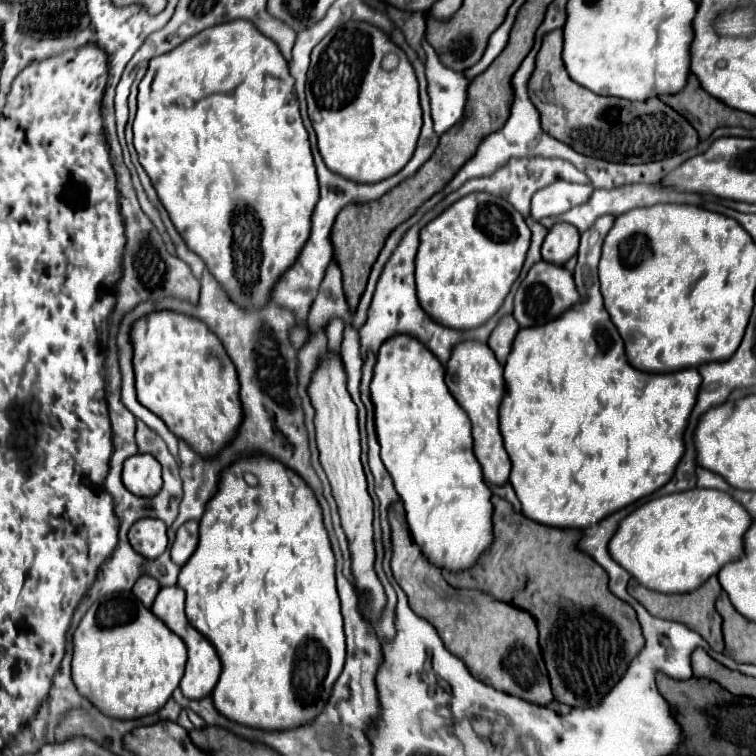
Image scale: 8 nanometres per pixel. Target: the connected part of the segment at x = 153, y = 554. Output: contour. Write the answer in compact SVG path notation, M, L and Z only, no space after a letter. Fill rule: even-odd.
M142 518L142 520L132 524L132 528L128 532L128 540L140 556L154 560L168 546L166 524L162 520L156 520L156 518Z

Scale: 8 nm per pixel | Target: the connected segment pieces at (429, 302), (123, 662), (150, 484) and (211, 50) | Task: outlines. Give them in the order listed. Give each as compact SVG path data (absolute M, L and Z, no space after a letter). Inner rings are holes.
M474 192L454 202L420 232L416 294L422 310L452 330L472 330L486 324L520 276L528 246L530 228L504 198Z
M116 592L100 598L90 610L84 614L78 624L74 636L74 652L72 652L72 682L80 690L80 694L90 700L92 706L104 710L104 714L112 718L136 720L142 716L156 714L178 688L178 682L184 674L186 664L186 646L184 642L148 608L140 604L140 600L132 592Z
M136 454L136 456L128 458L124 462L122 482L136 496L142 496L142 498L156 496L162 488L158 460L150 454Z
M234 20L234 22L220 24L220 26L212 26L212 30L204 30L202 34L196 34L194 38L186 40L172 52L152 58L148 72L140 82L138 112L134 118L134 148L138 152L138 160L140 160L142 168L150 176L152 186L156 188L158 198L160 198L162 206L166 208L178 234L182 236L186 246L204 260L206 268L218 280L218 284L222 286L226 296L232 298L232 302L236 302L236 306L240 306L242 310L264 308L270 302L274 284L298 260L306 240L310 238L312 212L320 198L316 168L314 168L310 142L308 142L308 132L302 124L298 100L296 100L296 92L294 92L294 78L290 76L288 62L280 54L278 46L270 38L260 34L252 26L252 22Z

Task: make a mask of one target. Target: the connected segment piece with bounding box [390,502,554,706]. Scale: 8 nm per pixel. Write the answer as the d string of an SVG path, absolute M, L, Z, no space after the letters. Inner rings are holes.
M400 502L390 508L390 526L394 544L392 572L400 588L406 592L410 608L416 614L424 616L436 628L444 646L454 656L464 660L468 670L472 670L472 676L510 696L522 698L538 706L548 706L554 700L554 696L550 690L544 658L538 646L538 628L534 618L528 612L498 602L492 596L478 590L466 590L464 612L464 604L458 600L458 596L464 596L464 592L454 590L442 578L440 570L422 556L420 548L414 544L408 532L406 512Z

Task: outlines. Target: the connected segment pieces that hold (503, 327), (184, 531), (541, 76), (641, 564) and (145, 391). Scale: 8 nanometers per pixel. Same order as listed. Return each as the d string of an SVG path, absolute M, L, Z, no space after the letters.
M504 316L500 320L500 324L494 328L492 336L488 338L488 346L492 348L492 352L496 354L496 360L500 364L506 362L506 358L508 358L508 354L512 350L512 342L514 342L514 338L518 334L518 328L520 326L512 316Z
M198 522L182 524L176 532L176 540L170 548L172 562L182 566L192 556L192 552L196 550L196 544L198 544Z
M552 30L544 36L528 88L534 106L542 114L542 128L550 136L570 144L574 150L586 156L596 156L610 162L642 164L668 158L674 152L682 152L698 144L696 130L676 110L658 98L628 102L622 98L598 96L572 82L562 60L562 30Z
M694 488L650 500L634 510L620 522L608 550L642 586L664 594L686 594L698 590L710 576L716 576L724 564L736 562L744 554L744 534L748 526L752 526L752 516L730 494Z
M154 312L140 318L132 326L132 344L138 402L154 412L158 418L162 418L168 430L176 438L184 438L184 442L188 442L188 446L192 446L196 454L200 454L202 458L216 458L222 446L228 446L234 434L238 434L242 422L238 374L216 334L210 332L206 324L198 322L196 318L176 312Z

